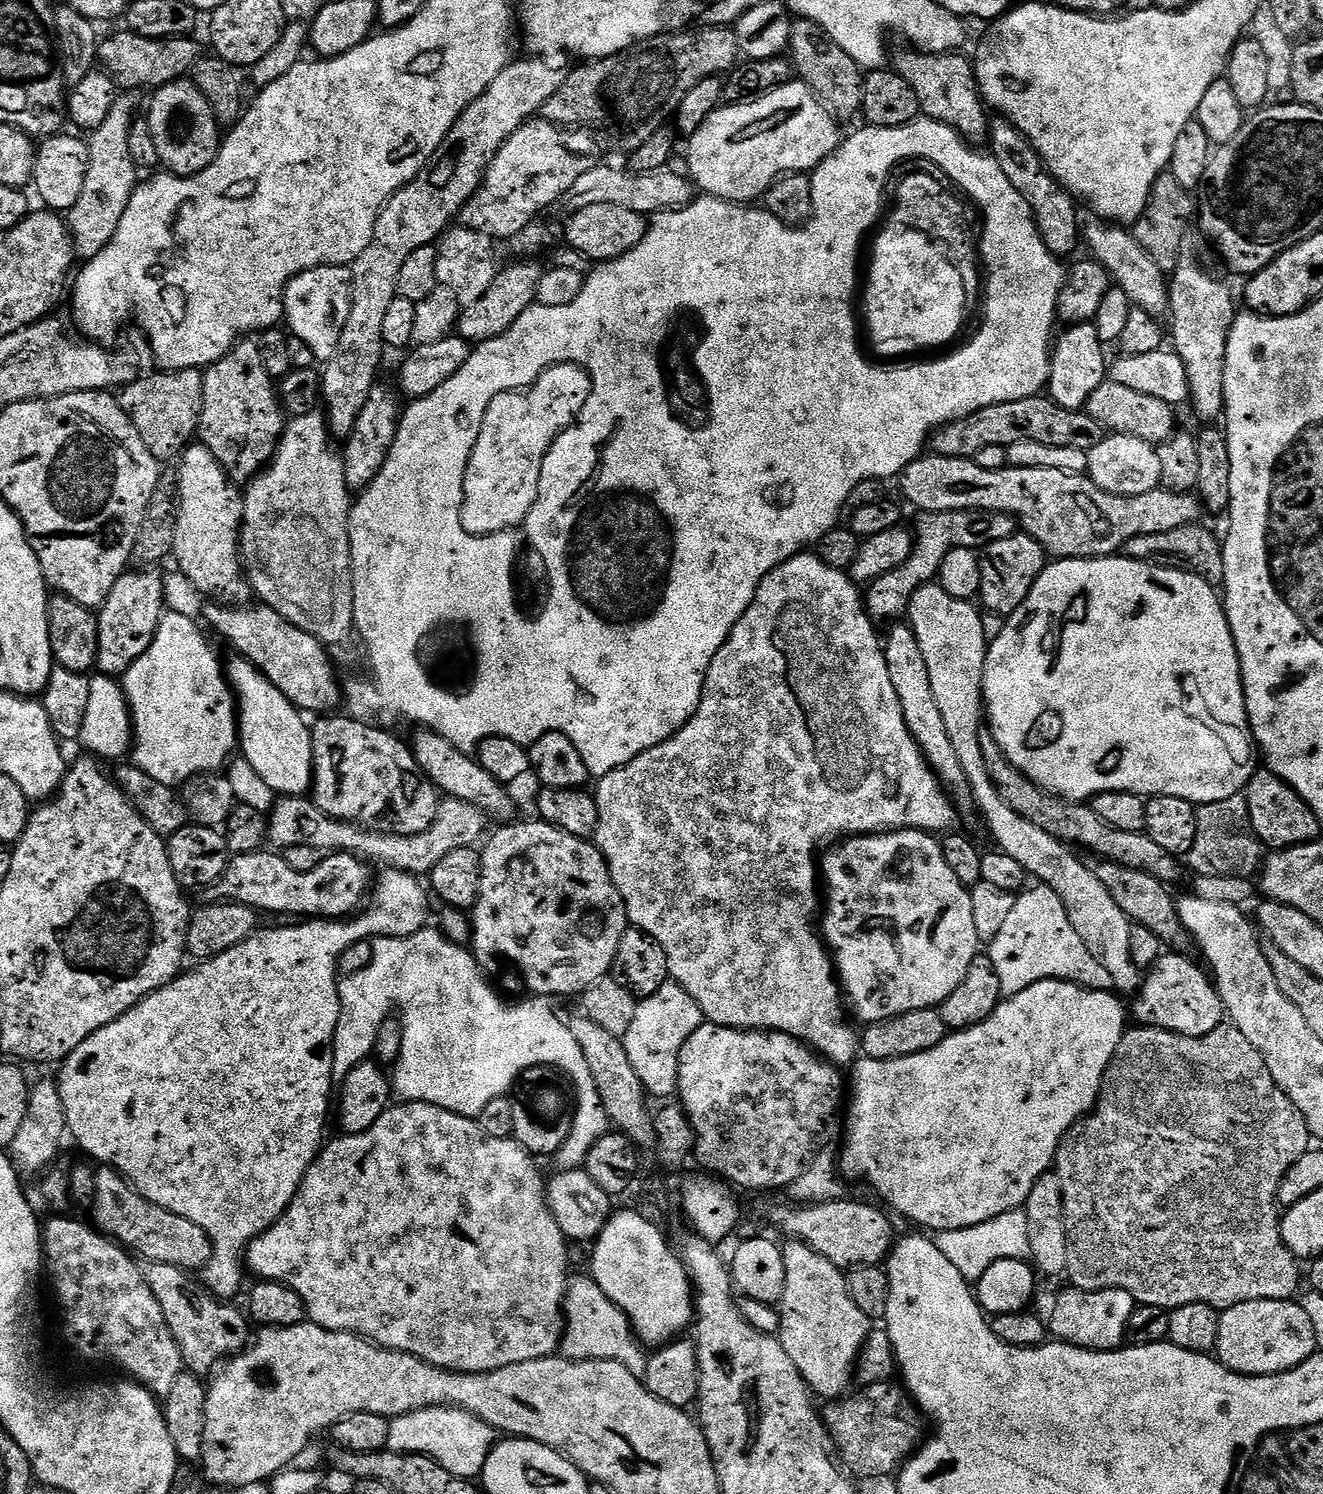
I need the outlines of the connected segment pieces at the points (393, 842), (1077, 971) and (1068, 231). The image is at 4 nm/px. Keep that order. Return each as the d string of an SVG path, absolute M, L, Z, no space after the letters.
M285 796L277 799L267 819L268 840L273 849L314 846L328 854L349 852L351 856L359 856L365 862L373 860L374 863L380 864L379 866L399 868L400 871L408 872L417 878L427 877L434 870L434 866L438 866L438 862L442 862L442 858L446 858L446 854L450 854L453 850L479 845L485 835L484 823L486 823L484 812L478 806L451 798L441 799L440 809L430 830L413 836L371 832L358 824L336 820L320 809L315 799L304 796Z
M1032 887L1016 896L1014 910L1010 910L1002 930L998 930L998 938L986 948L998 974L1001 997L1022 994L1022 990L1043 980L1068 980L1092 992L1112 992L1110 973L1094 954L1090 954L1090 950L1086 950L1086 942L1078 938L1078 930L1074 930L1062 898L1049 888Z
M996 118L988 129L987 143L992 144L990 154L1002 166L1002 174L1010 178L1010 186L1026 198L1030 210L1034 214L1034 222L1038 226L1038 234L1042 234L1042 242L1046 242L1046 250L1050 250L1057 258L1065 258L1082 240L1082 223L1076 217L1077 201L1071 192L1053 178L1048 169L1040 161L1040 156L1022 133L1009 120Z

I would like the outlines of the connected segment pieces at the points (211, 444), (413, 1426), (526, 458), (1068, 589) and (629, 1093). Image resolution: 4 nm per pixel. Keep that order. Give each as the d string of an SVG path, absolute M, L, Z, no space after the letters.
M241 339L221 360L208 365L204 372L204 409L198 440L218 458L233 484L247 485L271 465L285 427L286 413L277 385L266 374L255 339Z
M423 1408L397 1416L390 1426L388 1448L393 1452L413 1452L434 1458L452 1476L476 1478L483 1473L486 1458L498 1442L498 1433L486 1422L461 1408Z
M573 367L556 368L547 369L533 390L504 392L488 404L486 418L483 419L482 430L467 464L464 479L464 500L458 521L463 531L472 536L493 536L499 532L519 529L523 525L537 501L545 456L557 437L571 424L571 418L581 409L588 394L589 382L582 372Z
M1123 554L1082 560L1060 558L1045 566L1026 602L1005 619L1002 634L988 645L984 667L984 706L987 727L1002 754L1006 754L1009 762L1039 788L1064 800L1088 802L1098 794L1133 792L1145 798L1186 798L1186 802L1199 806L1222 802L1243 793L1250 778L1258 771L1258 749L1252 738L1252 727L1248 724L1240 659L1217 589L1189 572L1130 560Z
M583 1014L570 1020L570 1027L574 1038L578 1038L578 1046L582 1046L582 1054L586 1054L586 1066L590 1066L590 1074L594 1074L594 1086L598 1086L609 1121L641 1149L651 1149L656 1138L654 1116L644 1105L646 1093L638 1074L634 1074L634 1066L630 1066L630 1054L626 1054L623 1039L610 1034L610 1030L602 1030L598 1022Z

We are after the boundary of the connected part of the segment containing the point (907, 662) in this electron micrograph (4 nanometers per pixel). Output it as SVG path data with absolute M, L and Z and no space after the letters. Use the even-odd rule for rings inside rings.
M900 622L885 635L882 640L886 670L890 670L890 682L894 682L894 690L898 694L898 702L902 706L902 714L906 718L906 726L918 742L920 752L926 763L932 767L936 779L952 797L952 803L961 813L972 812L972 791L966 780L966 773L958 762L958 753L946 734L946 725L942 713L938 710L938 702L934 702L934 689L930 687L930 674L926 671L926 661L922 658L922 650L918 647L918 638L914 630L907 623ZM897 627L897 628L896 628Z

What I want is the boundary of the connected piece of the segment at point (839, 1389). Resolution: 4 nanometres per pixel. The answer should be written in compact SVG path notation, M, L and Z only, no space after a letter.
M800 1240L785 1243L782 1248L786 1262L786 1290L780 1299L778 1311L780 1314L780 1345L790 1354L790 1362L798 1366L798 1374L808 1383L809 1389L817 1397L825 1396L825 1401L831 1402L847 1397L854 1384L854 1365L864 1351L864 1343L868 1340L870 1321L862 1310L850 1298L848 1293L848 1277L830 1258L822 1258L810 1246Z

